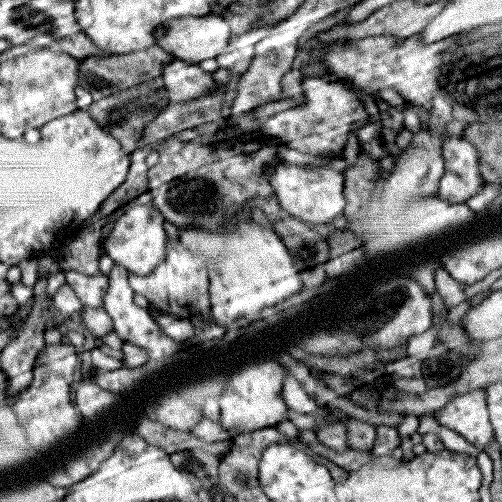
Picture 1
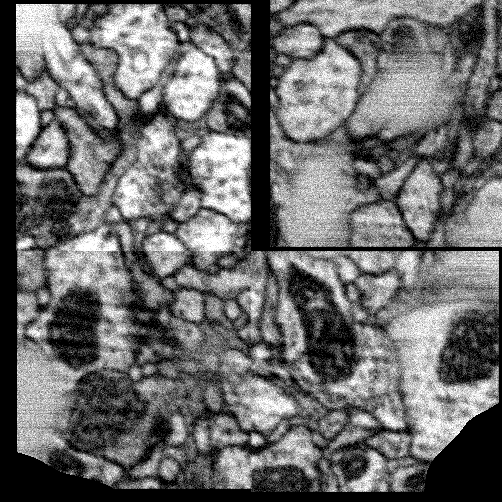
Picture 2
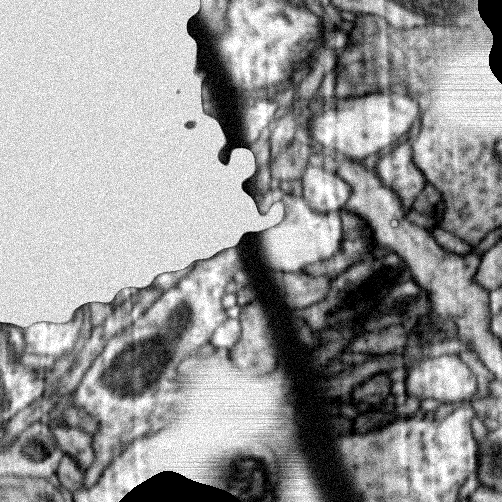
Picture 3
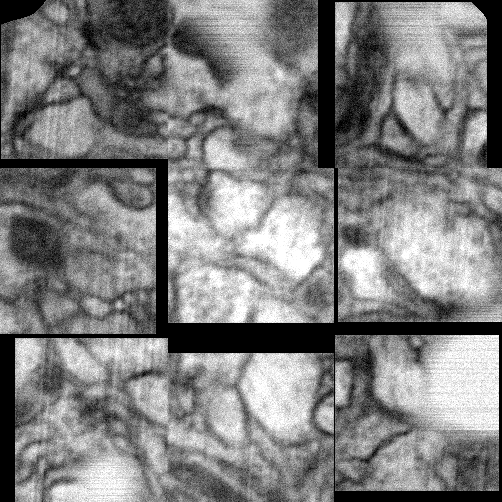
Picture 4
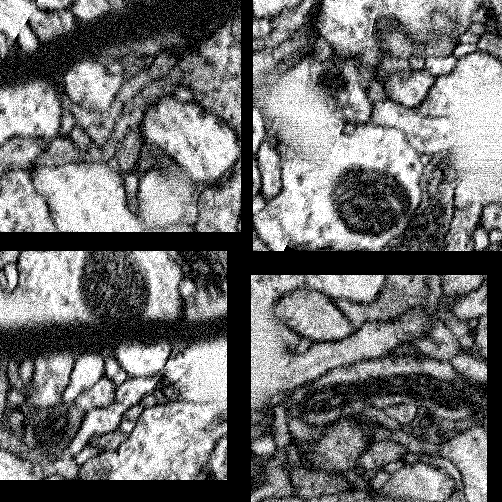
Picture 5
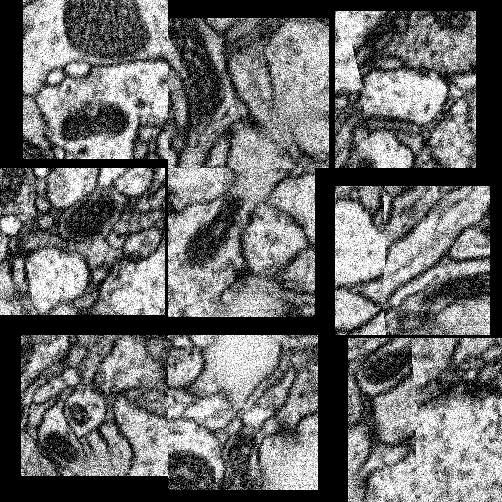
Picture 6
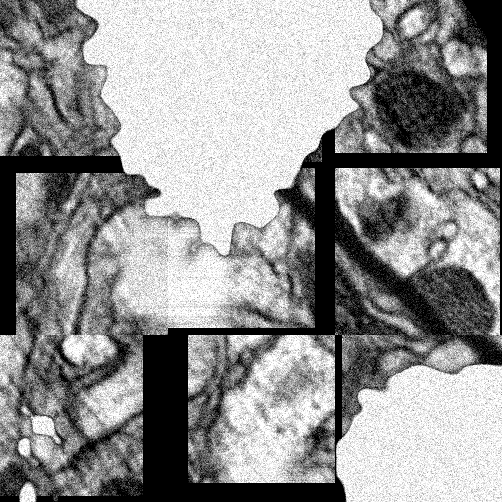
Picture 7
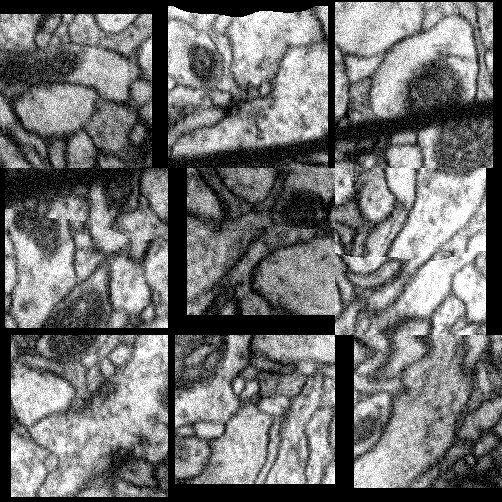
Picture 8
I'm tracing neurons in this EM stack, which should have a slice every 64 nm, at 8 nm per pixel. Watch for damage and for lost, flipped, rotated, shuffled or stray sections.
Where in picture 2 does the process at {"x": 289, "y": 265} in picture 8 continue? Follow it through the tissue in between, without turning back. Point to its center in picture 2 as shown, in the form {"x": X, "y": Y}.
{"x": 318, "y": 94}

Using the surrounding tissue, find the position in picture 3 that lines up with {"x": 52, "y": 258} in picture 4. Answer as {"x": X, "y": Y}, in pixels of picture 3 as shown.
{"x": 155, "y": 358}

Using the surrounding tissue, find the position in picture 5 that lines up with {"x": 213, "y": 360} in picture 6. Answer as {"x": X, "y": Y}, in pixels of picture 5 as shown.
{"x": 438, "y": 88}

